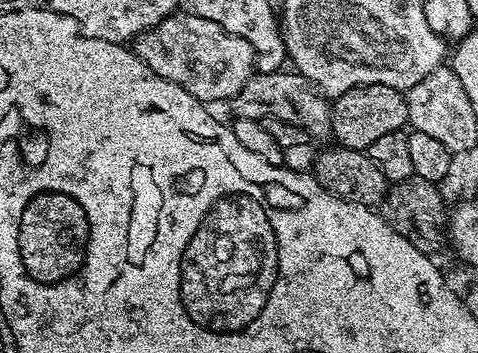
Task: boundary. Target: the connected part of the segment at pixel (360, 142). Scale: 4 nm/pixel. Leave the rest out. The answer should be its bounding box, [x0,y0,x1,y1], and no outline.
[331,84,407,152]

